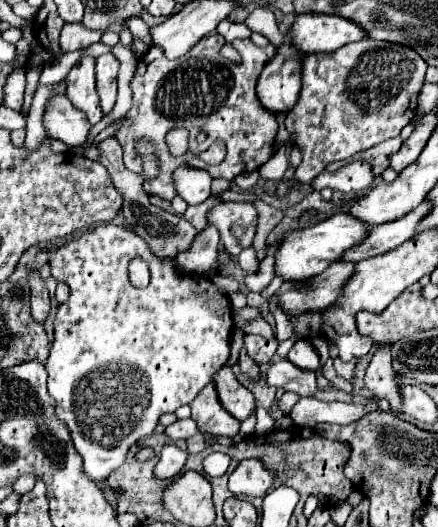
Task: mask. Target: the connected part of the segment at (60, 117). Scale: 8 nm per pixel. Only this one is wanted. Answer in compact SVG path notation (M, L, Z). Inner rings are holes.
M52 94L44 110L44 130L48 138L64 142L68 148L84 146L92 124L72 106L66 94Z

